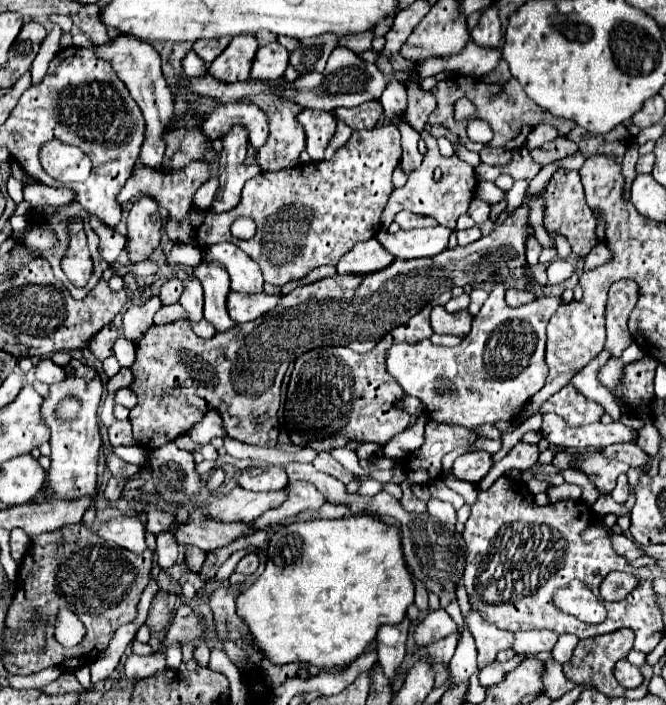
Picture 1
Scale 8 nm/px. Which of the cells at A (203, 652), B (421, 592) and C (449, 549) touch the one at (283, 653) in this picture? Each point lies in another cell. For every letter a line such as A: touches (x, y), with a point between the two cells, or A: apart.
A: apart
B: touches (414, 588)
C: touches (364, 514)

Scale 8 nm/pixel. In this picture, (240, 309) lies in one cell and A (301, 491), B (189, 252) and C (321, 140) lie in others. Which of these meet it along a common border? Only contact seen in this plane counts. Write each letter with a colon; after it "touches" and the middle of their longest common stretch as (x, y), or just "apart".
A: apart
B: apart
C: apart

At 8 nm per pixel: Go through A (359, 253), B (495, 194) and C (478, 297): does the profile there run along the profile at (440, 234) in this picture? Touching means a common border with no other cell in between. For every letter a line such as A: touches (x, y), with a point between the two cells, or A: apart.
A: touches (385, 247)
B: apart
C: apart

